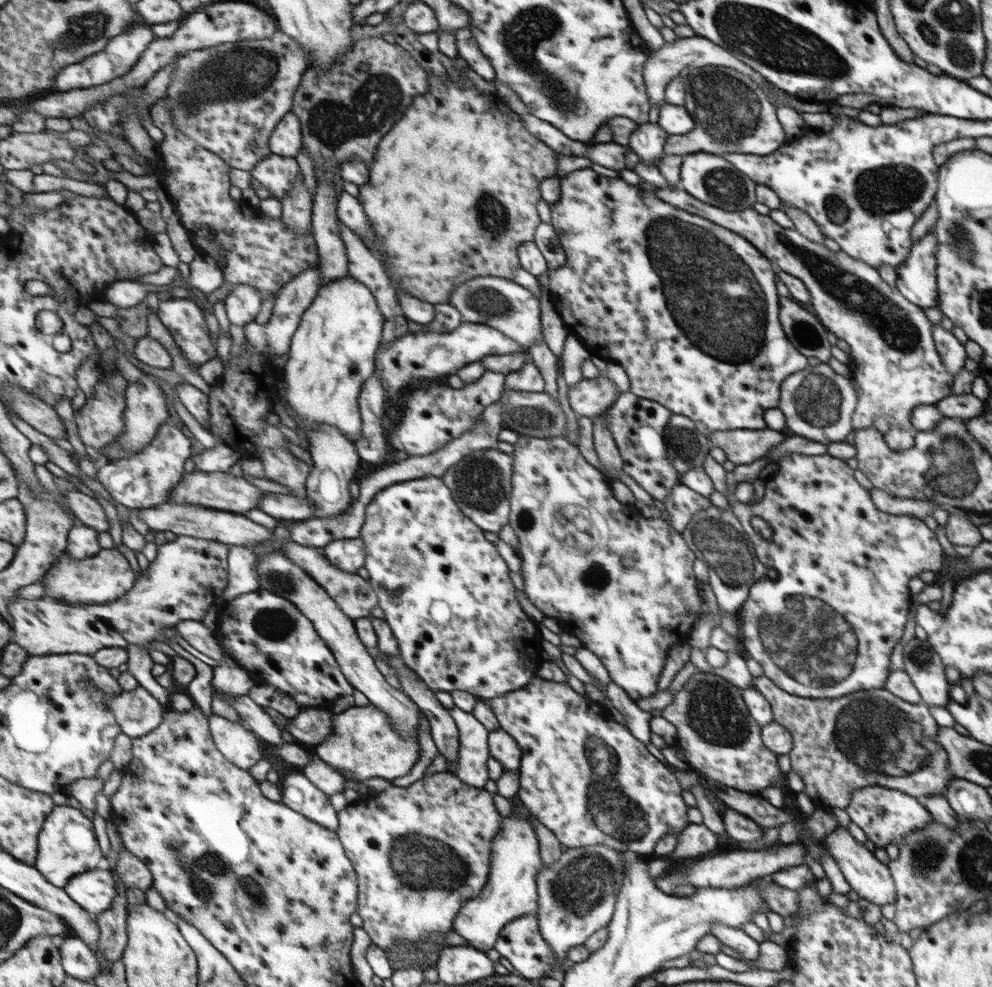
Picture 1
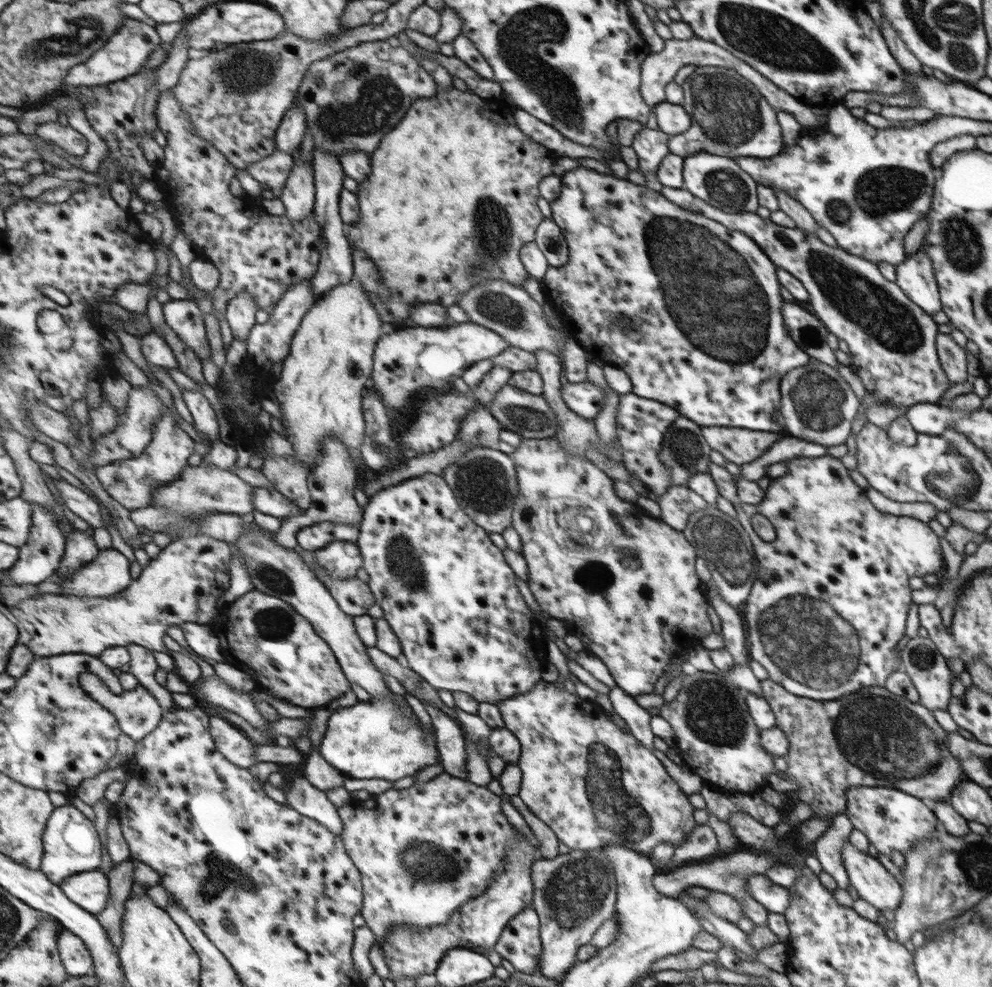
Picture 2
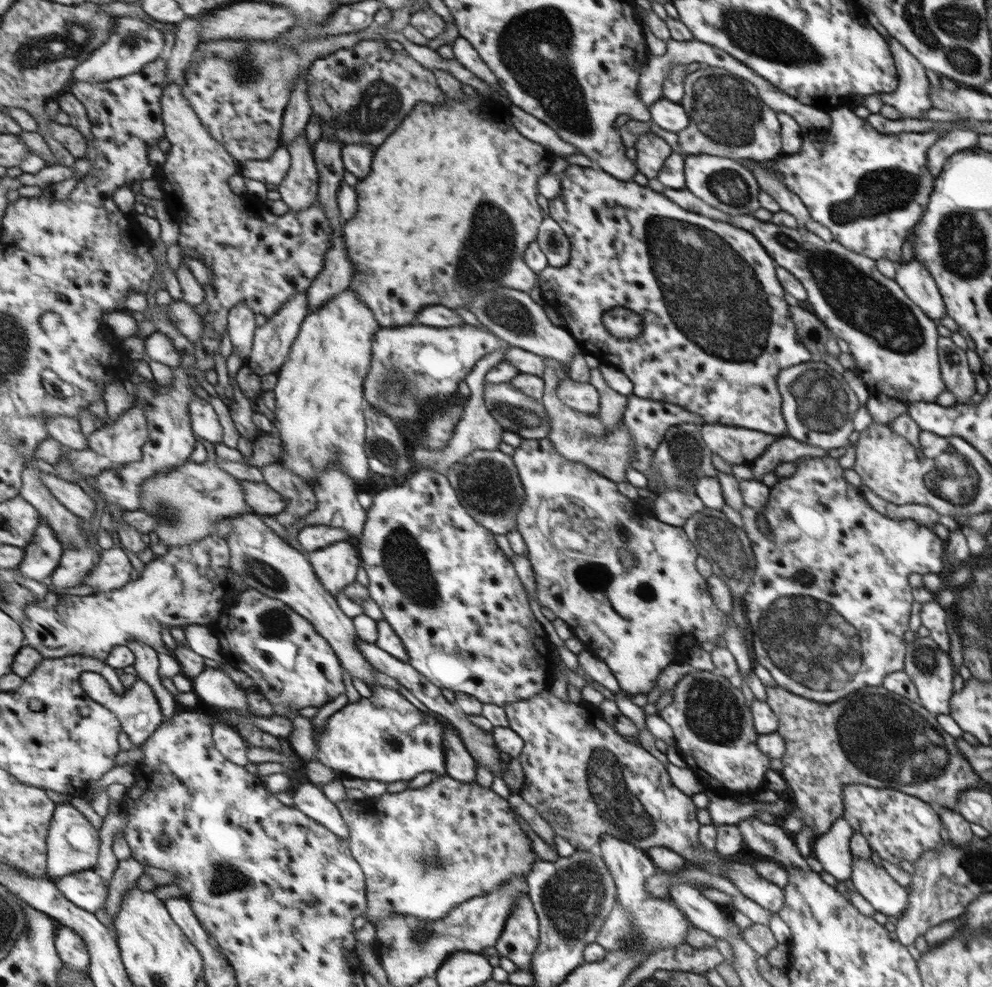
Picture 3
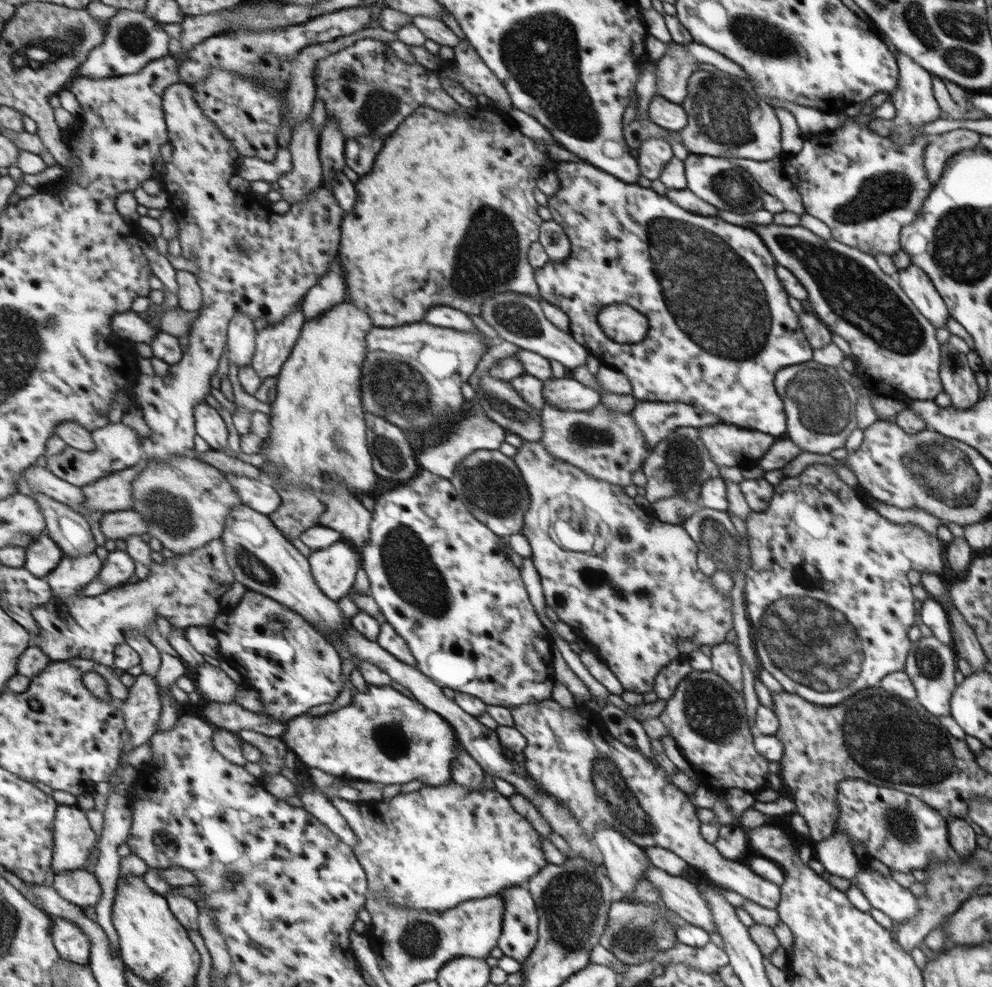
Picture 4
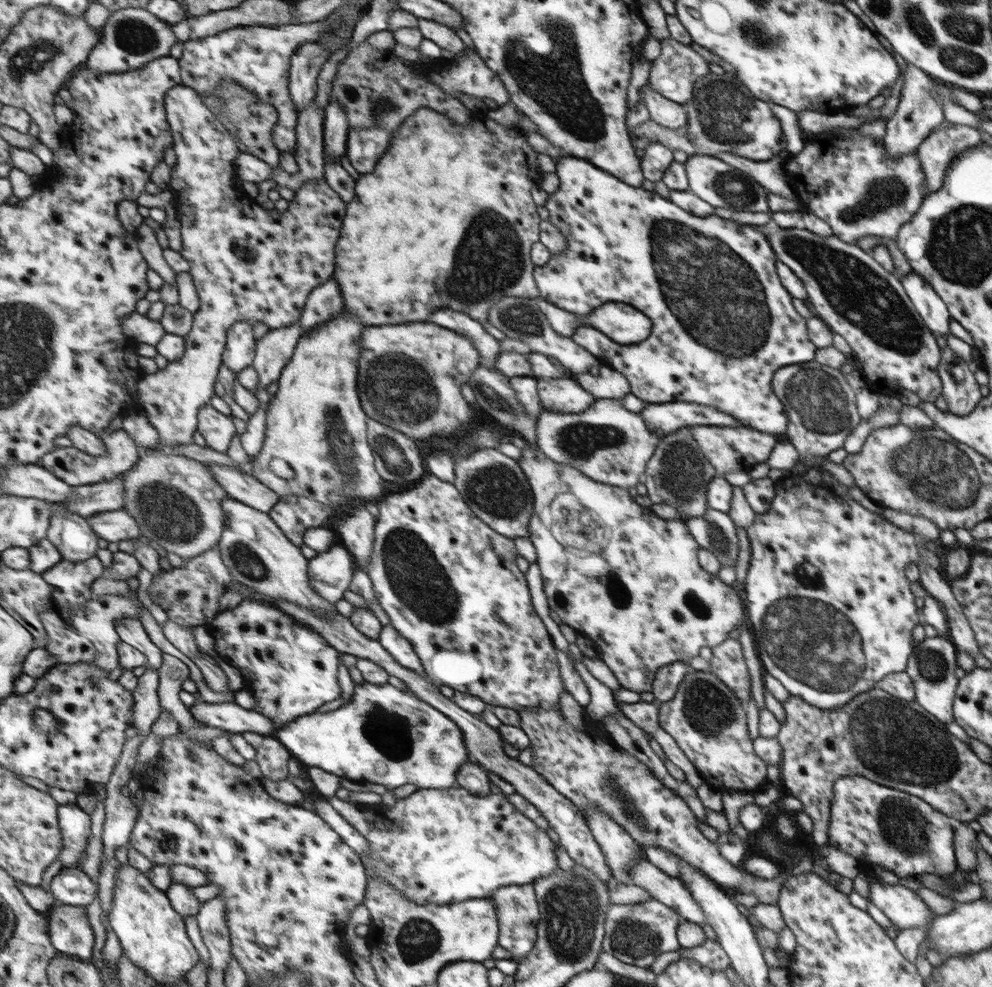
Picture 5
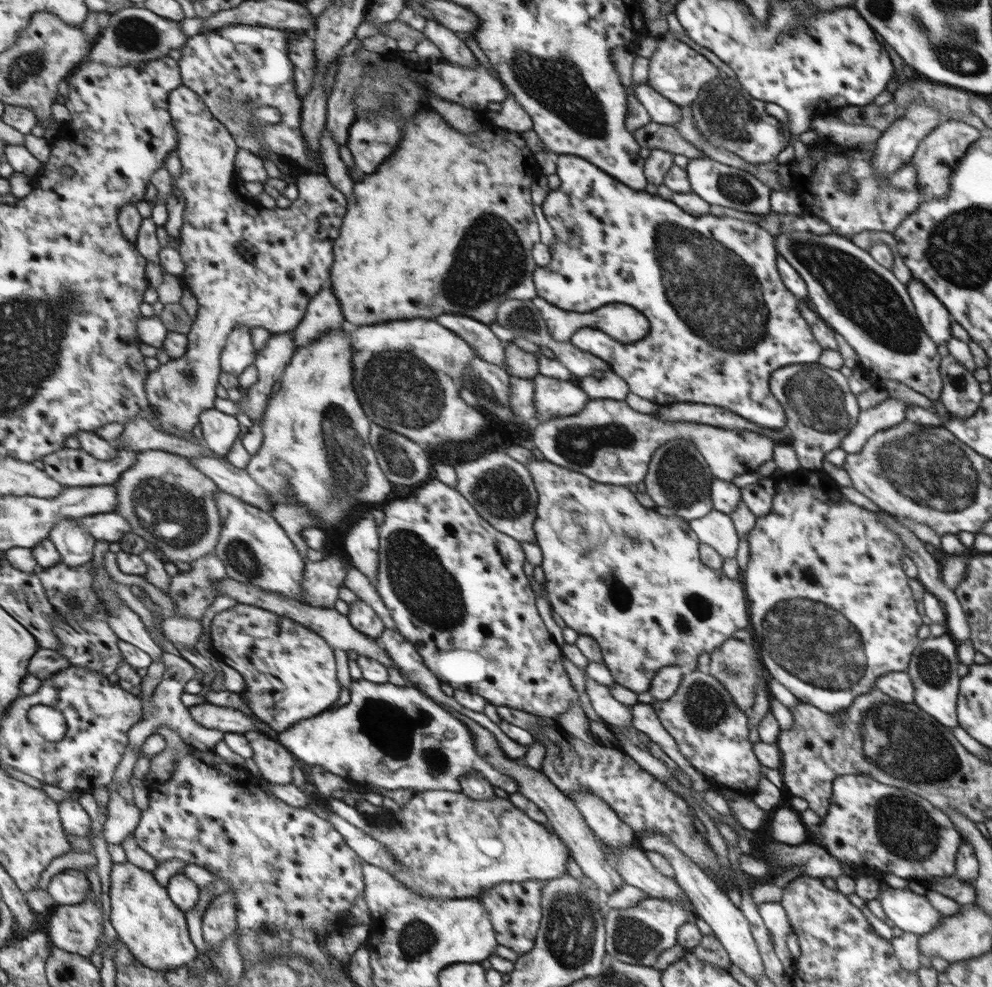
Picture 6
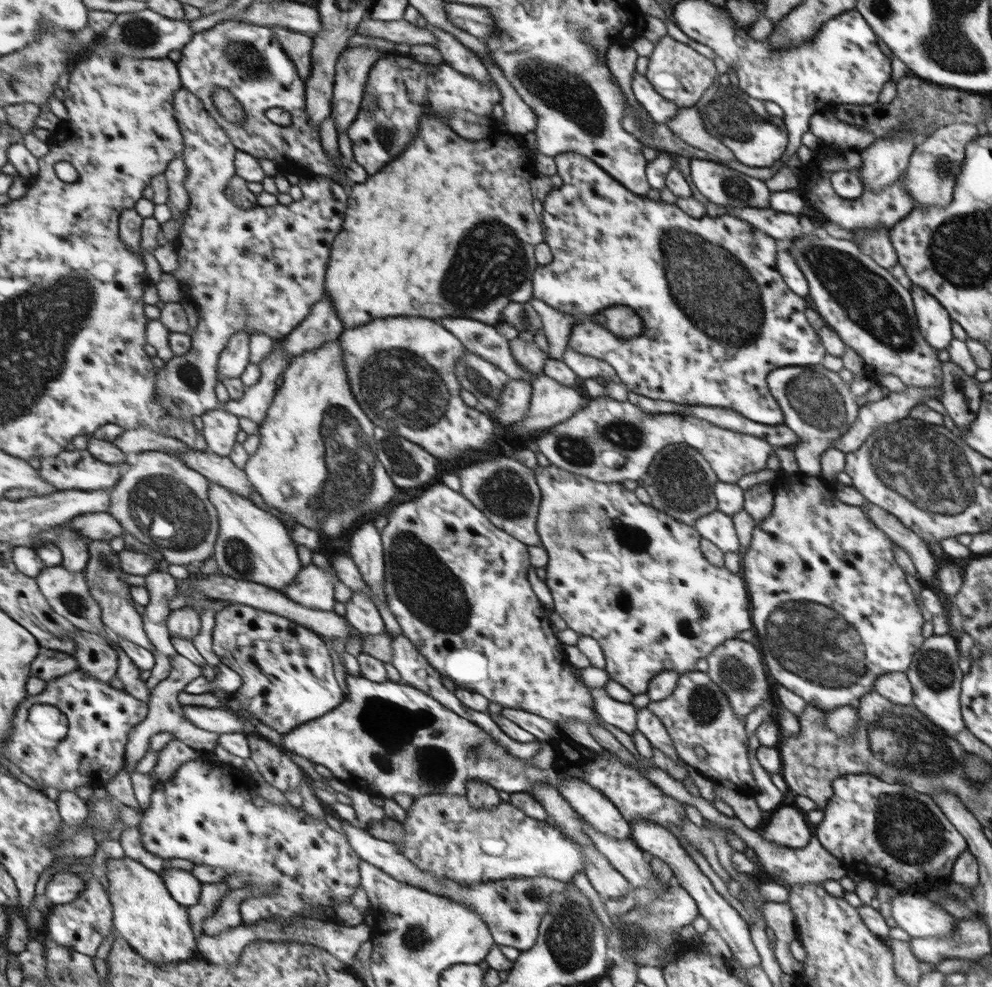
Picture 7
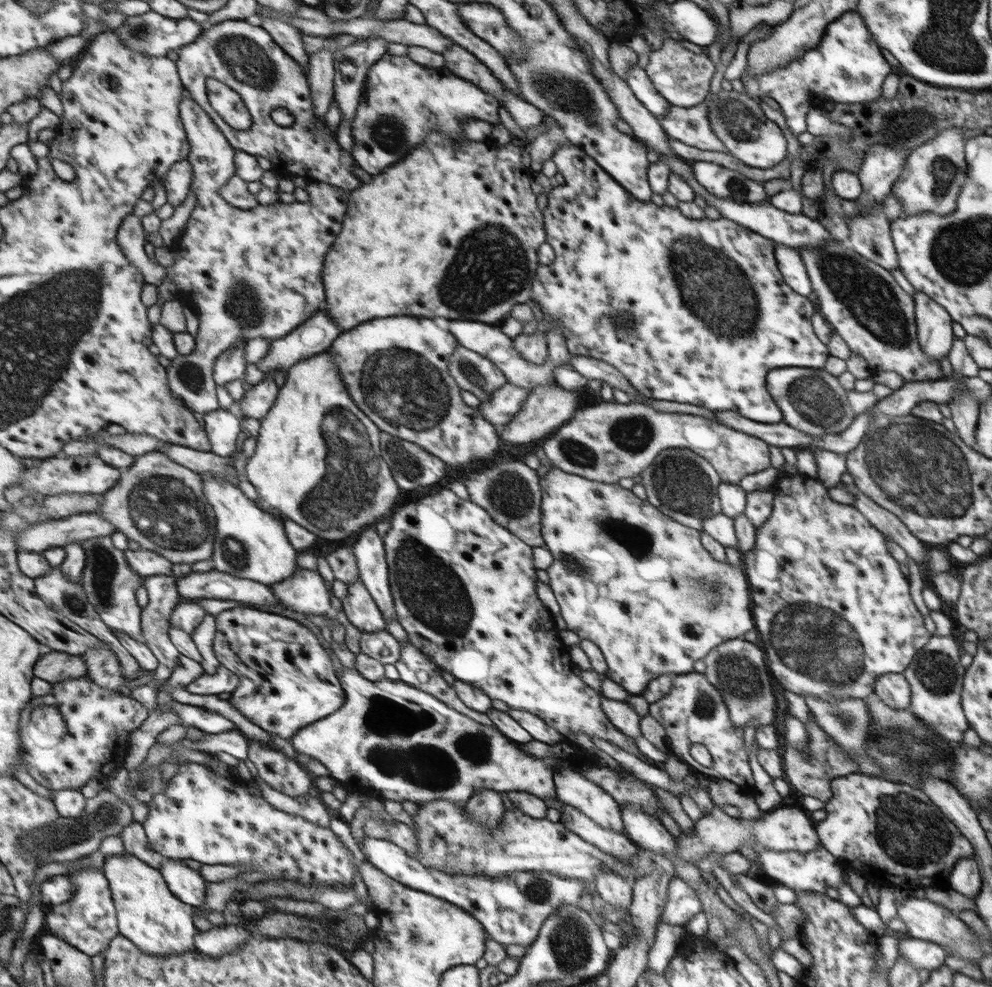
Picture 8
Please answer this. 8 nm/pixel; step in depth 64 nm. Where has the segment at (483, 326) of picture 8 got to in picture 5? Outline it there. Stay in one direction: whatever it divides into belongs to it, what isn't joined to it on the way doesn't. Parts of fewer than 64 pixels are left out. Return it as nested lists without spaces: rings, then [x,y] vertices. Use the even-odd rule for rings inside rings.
[[[537,298],[535,301],[541,313],[548,319],[548,323],[552,325],[552,329],[557,333],[560,332],[562,336],[571,337],[577,332],[578,326],[590,325],[596,328],[596,330],[602,331],[606,336],[610,337],[613,342],[632,346],[648,339],[651,333],[650,318],[633,306],[624,304],[623,302],[606,303],[592,310],[588,316],[576,316],[576,314],[554,306],[554,304],[548,302],[547,299]],[[441,308],[436,309],[428,320],[472,339],[477,350],[481,353],[481,357],[490,359],[492,363],[498,360],[498,356],[501,356],[500,342],[496,341],[494,336],[490,335],[482,324],[477,319],[470,317],[469,314]]]

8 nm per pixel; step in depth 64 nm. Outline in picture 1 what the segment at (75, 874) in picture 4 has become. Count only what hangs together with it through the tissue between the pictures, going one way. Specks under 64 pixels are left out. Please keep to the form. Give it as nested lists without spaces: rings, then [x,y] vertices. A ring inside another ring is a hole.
[[[108,865],[79,874],[70,880],[65,889],[74,900],[96,916],[114,908],[119,892],[114,872]]]

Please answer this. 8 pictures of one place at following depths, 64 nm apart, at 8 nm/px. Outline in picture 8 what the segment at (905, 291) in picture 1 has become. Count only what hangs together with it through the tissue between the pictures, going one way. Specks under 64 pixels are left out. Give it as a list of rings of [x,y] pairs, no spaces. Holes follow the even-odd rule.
[[[916,291],[917,335],[921,350],[930,359],[940,362],[944,356],[949,356],[956,340],[952,333],[953,318],[941,304],[923,292]]]

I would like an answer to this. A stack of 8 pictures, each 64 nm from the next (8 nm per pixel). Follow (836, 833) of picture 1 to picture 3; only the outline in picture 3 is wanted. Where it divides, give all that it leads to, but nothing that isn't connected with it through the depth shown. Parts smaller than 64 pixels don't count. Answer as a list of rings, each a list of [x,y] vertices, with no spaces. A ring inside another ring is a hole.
[[[852,855],[852,876],[849,885],[856,895],[866,899],[874,907],[875,911],[882,912],[882,914],[898,918],[902,916],[902,913],[906,912],[911,904],[906,887],[904,888],[896,880],[892,879],[886,869],[874,864],[872,859]]]

